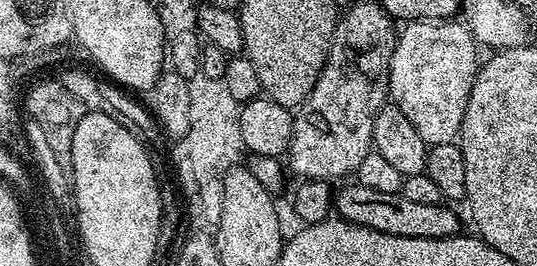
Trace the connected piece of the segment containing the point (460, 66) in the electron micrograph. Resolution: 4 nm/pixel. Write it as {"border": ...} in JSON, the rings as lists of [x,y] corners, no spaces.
{"border":[[[416,19],[405,24],[398,31],[398,44],[390,66],[389,98],[412,121],[412,126],[430,147],[441,143],[452,143],[464,121],[464,109],[468,109],[468,97],[472,93],[474,78],[480,66],[479,44],[472,36],[467,24],[454,19]]]}

